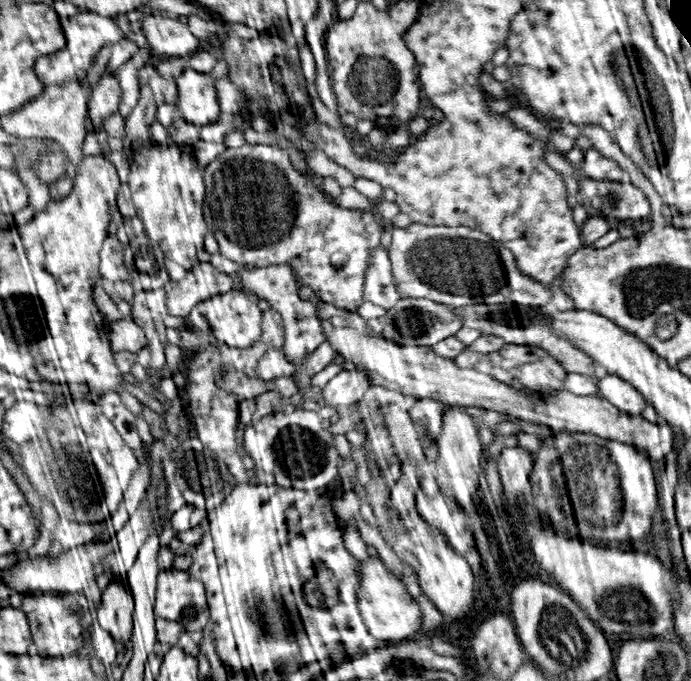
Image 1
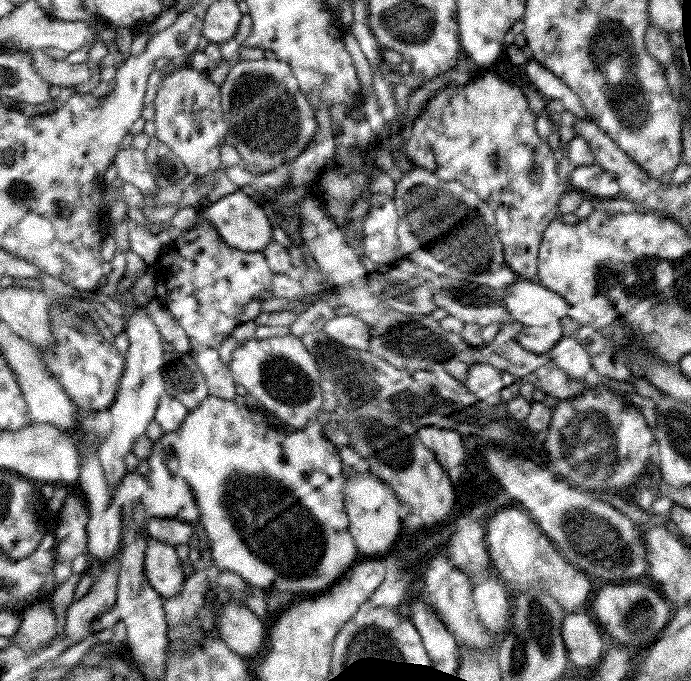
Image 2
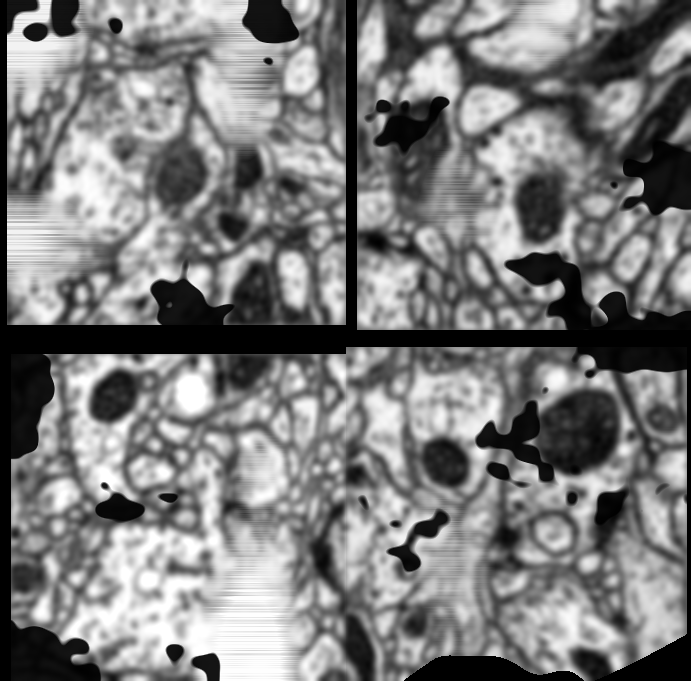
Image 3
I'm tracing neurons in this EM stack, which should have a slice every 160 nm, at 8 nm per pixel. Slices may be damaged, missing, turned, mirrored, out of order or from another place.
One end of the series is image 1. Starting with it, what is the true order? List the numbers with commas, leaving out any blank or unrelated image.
1, 2, 3

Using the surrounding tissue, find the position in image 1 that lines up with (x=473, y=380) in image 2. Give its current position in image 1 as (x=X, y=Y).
(x=448, y=410)

